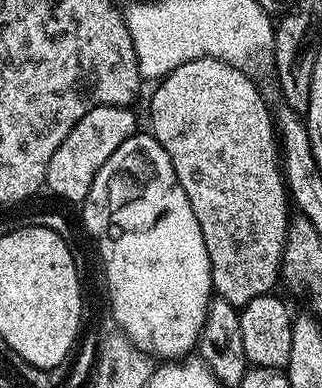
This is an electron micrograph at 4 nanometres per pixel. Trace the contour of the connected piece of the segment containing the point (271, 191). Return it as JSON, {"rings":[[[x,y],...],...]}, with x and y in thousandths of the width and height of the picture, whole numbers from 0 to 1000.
{"rings":[[[634,147],[606,157],[581,157],[556,168],[509,204],[484,216],[475,247],[463,255],[463,317],[469,345],[478,358],[506,374],[506,384],[531,405],[531,425],[556,456],[556,477],[581,497],[581,518],[593,518],[593,539],[606,539],[606,559],[618,570],[618,590],[630,601],[630,621],[643,631],[643,652],[655,673],[655,714],[661,716],[665,753],[683,768],[717,776],[739,796],[761,791],[792,765],[817,765],[851,747],[848,737],[863,737],[866,711],[873,706],[873,665],[885,639],[885,613],[898,588],[904,562],[904,505],[885,477],[879,448],[879,410],[866,397],[866,351],[854,335],[854,307],[835,296],[835,276],[823,268],[823,255],[811,247],[811,235],[795,211],[758,193],[742,178],[705,168],[686,152],[640,152]]]}

